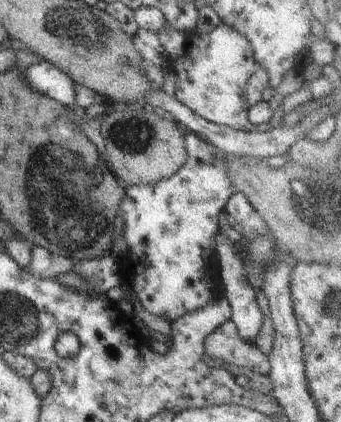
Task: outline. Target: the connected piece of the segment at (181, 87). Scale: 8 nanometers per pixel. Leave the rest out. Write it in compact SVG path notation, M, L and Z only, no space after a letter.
M165 20L157 36L176 73L176 92L173 96L181 104L207 122L237 131L253 130L247 118L250 105L246 103L243 91L256 62L250 42L242 34L224 24L208 34L184 33L172 28Z

